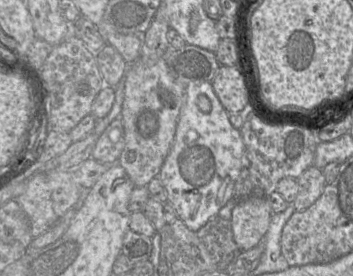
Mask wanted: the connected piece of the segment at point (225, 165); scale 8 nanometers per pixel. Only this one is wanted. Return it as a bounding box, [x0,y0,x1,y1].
[158,83,243,230]

